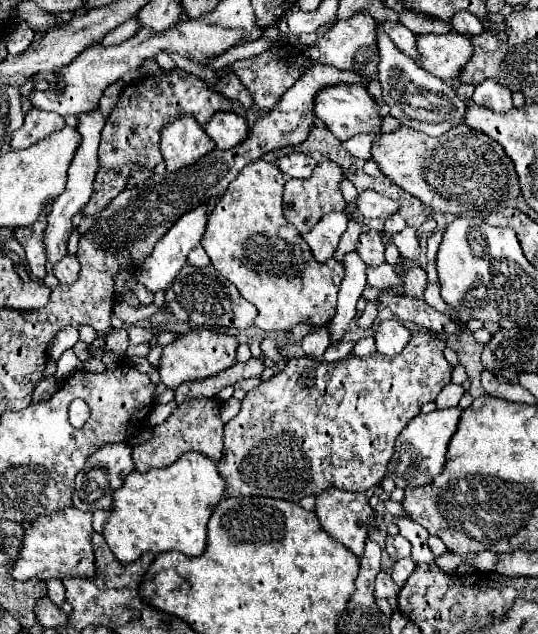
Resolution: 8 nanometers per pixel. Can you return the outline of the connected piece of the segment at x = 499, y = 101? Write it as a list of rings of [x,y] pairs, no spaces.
[[[486,79],[482,85],[476,87],[474,97],[472,97],[478,105],[484,105],[492,111],[508,111],[512,107],[512,97],[510,97],[510,89],[502,87],[498,81],[490,81]]]

